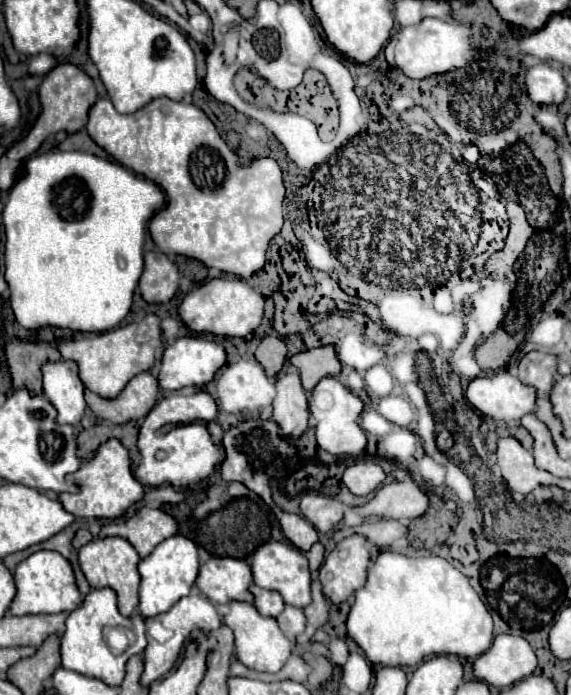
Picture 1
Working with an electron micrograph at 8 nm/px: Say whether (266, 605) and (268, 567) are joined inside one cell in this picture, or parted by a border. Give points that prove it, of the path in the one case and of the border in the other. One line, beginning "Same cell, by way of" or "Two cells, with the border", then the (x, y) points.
Two cells, with the border (253, 583), (256, 586), (264, 588), (264, 590), (278, 591), (282, 595), (282, 598), (284, 599), (284, 602), (287, 605)

